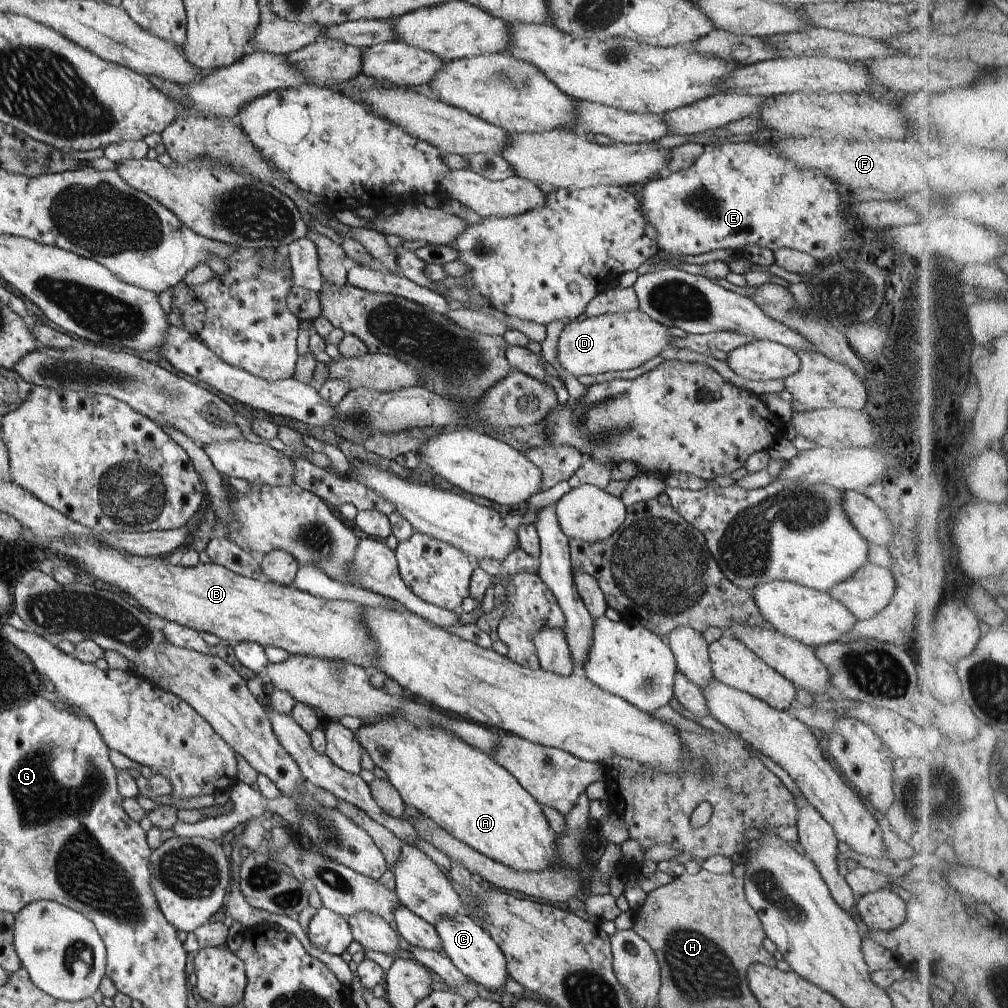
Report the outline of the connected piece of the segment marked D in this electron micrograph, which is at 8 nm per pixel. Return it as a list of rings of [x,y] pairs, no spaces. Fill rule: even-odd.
[[[639,308],[626,312],[606,313],[578,322],[572,321],[562,330],[558,340],[558,360],[577,378],[582,374],[598,377],[609,370],[638,368],[672,345],[668,327],[652,320]]]

